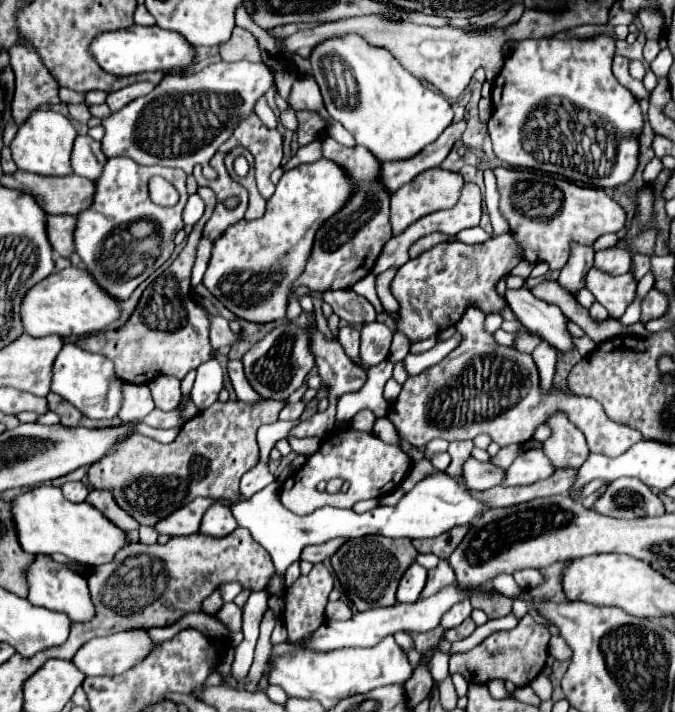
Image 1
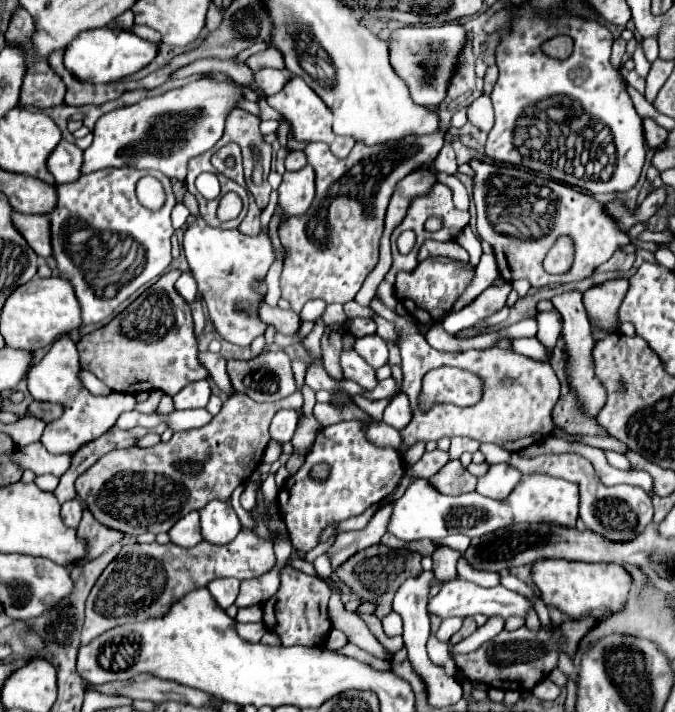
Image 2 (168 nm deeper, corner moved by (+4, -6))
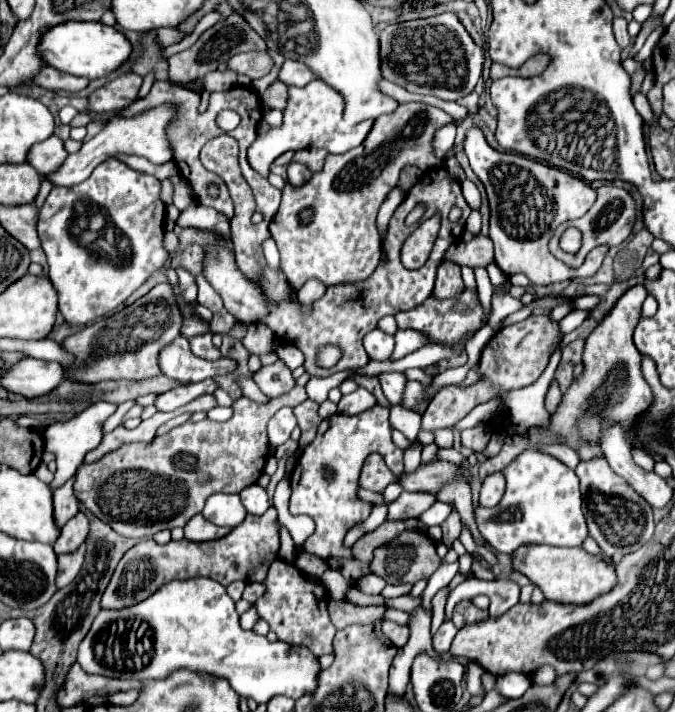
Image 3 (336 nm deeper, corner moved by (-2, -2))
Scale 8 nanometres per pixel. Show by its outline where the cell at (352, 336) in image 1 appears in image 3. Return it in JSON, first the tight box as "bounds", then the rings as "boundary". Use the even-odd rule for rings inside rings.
{"bounds":[377,372,407,404],"boundary":[[[383,372],[377,378],[381,382],[381,388],[383,388],[385,398],[391,404],[399,404],[401,402],[401,396],[403,396],[403,386],[407,382],[405,374],[403,372]]]}

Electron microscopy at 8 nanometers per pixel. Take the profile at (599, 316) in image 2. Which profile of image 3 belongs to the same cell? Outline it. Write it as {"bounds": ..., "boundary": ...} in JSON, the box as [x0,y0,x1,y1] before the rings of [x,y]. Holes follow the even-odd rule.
{"bounds":[549,284,653,460],"boundary":[[[641,284],[631,286],[605,314],[605,318],[585,340],[583,378],[571,384],[571,388],[563,394],[563,402],[559,404],[557,412],[551,414],[549,430],[563,436],[565,444],[577,450],[581,460],[601,454],[601,450],[595,450],[595,446],[583,444],[581,440],[599,438],[599,426],[603,426],[603,422],[617,420],[623,426],[627,440],[631,440],[631,418],[647,410],[647,406],[651,404],[651,398],[653,398],[651,390],[641,376],[641,354],[639,350],[635,350],[633,338],[631,338],[641,318],[641,304],[645,298],[647,298],[645,286]]]}

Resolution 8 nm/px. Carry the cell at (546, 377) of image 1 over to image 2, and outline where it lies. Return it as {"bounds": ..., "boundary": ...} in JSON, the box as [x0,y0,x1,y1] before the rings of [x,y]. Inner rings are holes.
{"bounds":[537,308,561,348],"boundary":[[[555,308],[549,312],[537,312],[537,322],[539,322],[539,340],[547,348],[553,348],[557,338],[561,336],[561,314]]]}

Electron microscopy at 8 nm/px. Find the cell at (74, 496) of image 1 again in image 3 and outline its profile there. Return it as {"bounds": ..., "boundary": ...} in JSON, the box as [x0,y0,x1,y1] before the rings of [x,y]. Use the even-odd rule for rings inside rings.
{"bounds":[55,512,89,554],"boundary":[[[77,512],[75,518],[71,518],[59,536],[59,542],[55,542],[55,552],[63,554],[63,552],[71,552],[75,550],[89,534],[89,520],[83,518],[83,512]]]}

